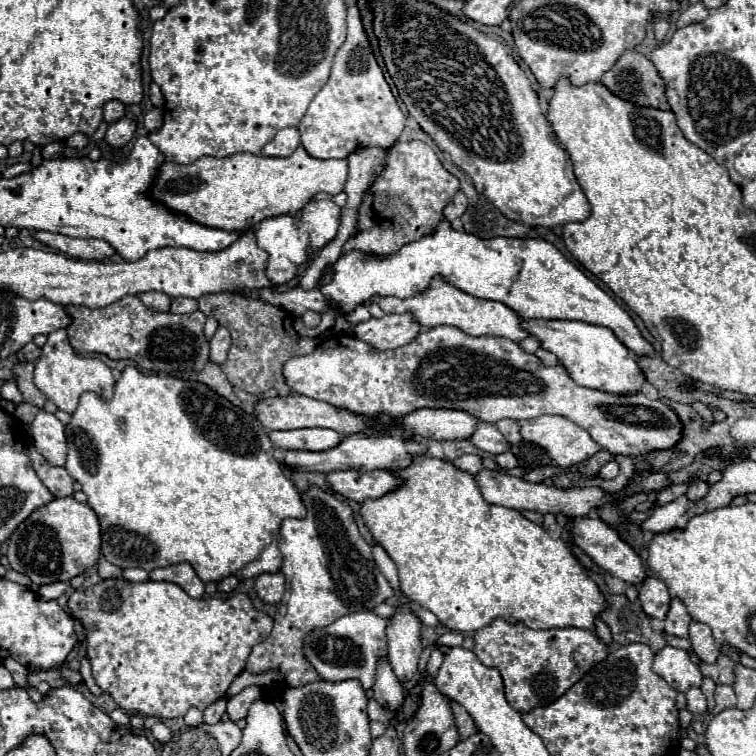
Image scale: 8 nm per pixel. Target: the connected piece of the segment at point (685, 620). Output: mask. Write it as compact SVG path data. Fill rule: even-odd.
M674 598L670 602L670 610L668 610L664 622L666 622L664 632L680 636L680 638L688 638L688 626L690 626L692 618L690 618L690 614L688 614L688 610L686 610L686 606L684 606L682 600Z

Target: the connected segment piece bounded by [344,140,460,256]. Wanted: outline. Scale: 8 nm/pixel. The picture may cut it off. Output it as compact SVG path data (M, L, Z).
M420 140L396 142L388 150L384 164L384 172L378 176L376 184L366 192L362 200L358 234L348 240L344 252L360 248L364 252L388 256L396 252L396 248L402 248L412 240L420 240L432 232L440 220L444 220L444 206L460 190L458 178L452 176L440 164L436 152Z

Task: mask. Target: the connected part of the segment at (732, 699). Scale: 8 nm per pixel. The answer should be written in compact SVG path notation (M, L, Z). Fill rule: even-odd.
M716 686L716 708L714 708L714 714L726 710L726 708L734 708L736 706L736 694L732 690L732 686Z

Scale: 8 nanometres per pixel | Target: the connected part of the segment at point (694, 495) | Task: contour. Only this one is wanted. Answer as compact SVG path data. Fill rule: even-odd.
M694 480L694 482L690 482L686 496L688 496L690 500L700 500L700 498L704 498L704 496L706 496L708 488L710 488L710 486L708 486L708 482L704 482L704 480Z

